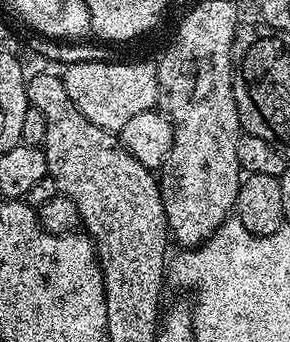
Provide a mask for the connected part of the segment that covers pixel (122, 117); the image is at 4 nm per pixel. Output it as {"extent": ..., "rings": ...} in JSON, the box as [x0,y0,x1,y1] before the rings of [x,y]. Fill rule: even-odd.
{"extent":[62,57,160,133],"rings":[[[88,57],[83,63],[69,63],[62,81],[69,101],[86,119],[101,129],[117,133],[137,113],[152,110],[160,102],[159,68],[151,63],[98,63]]]}

